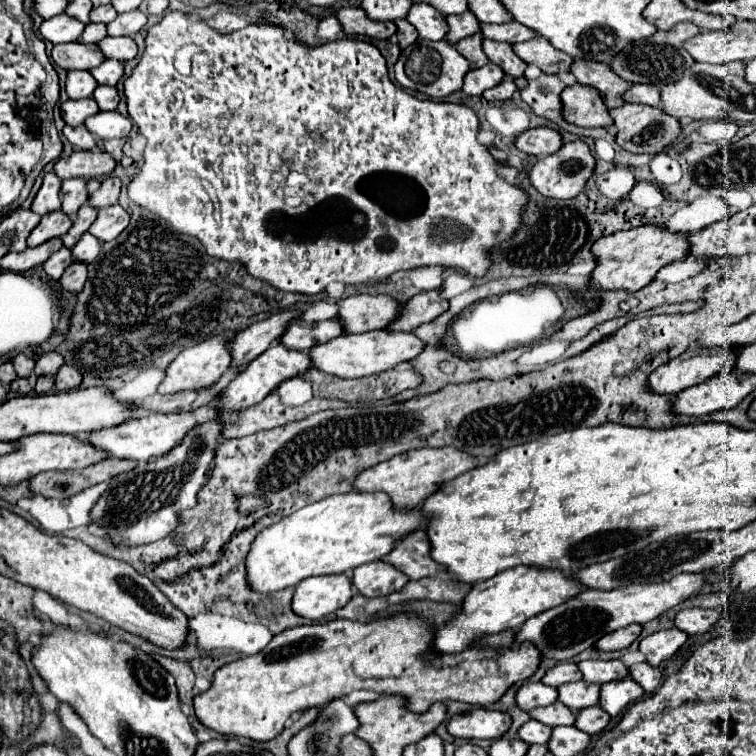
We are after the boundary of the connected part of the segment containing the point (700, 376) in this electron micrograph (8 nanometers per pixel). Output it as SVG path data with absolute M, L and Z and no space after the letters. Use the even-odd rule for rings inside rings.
M688 348L684 354L652 372L650 388L658 394L678 394L722 370L730 372L736 366L736 358L736 352L724 348Z

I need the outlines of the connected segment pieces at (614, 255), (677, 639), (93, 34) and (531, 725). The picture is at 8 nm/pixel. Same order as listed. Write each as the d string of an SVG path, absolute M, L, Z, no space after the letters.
M646 224L600 238L600 242L592 246L592 254L598 260L598 268L592 272L590 278L592 288L636 292L646 284L650 284L662 266L686 258L690 254L690 242L688 242L688 234L670 232L666 230L666 226L658 226L658 224Z
M676 628L654 632L640 642L640 652L646 656L646 662L656 668L662 660L670 658L686 642L686 638L688 636Z
M88 24L78 40L82 44L98 44L102 38L106 38L106 26L104 24Z
M528 720L518 732L520 740L524 740L526 744L544 744L544 742L548 742L548 734L552 734L552 728L544 726L542 722L536 722L536 720Z

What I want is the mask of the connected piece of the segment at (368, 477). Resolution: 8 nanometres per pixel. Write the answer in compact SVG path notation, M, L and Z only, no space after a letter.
M454 446L444 448L416 448L408 450L404 454L398 454L396 458L390 458L386 462L380 462L368 470L364 470L356 478L356 490L358 492L386 492L396 508L420 508L428 496L432 496L444 482L456 478L462 472L468 472L472 468L480 466L478 458L470 456L464 450L458 450Z

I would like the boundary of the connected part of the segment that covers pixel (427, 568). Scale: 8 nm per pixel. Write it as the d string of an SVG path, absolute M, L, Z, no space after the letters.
M416 530L416 534L412 534L396 544L392 554L388 554L386 562L396 566L398 570L402 570L410 580L428 578L428 576L434 576L444 570L444 566L440 566L438 562L432 560L430 550L432 550L432 546L430 546L428 534L424 530Z

